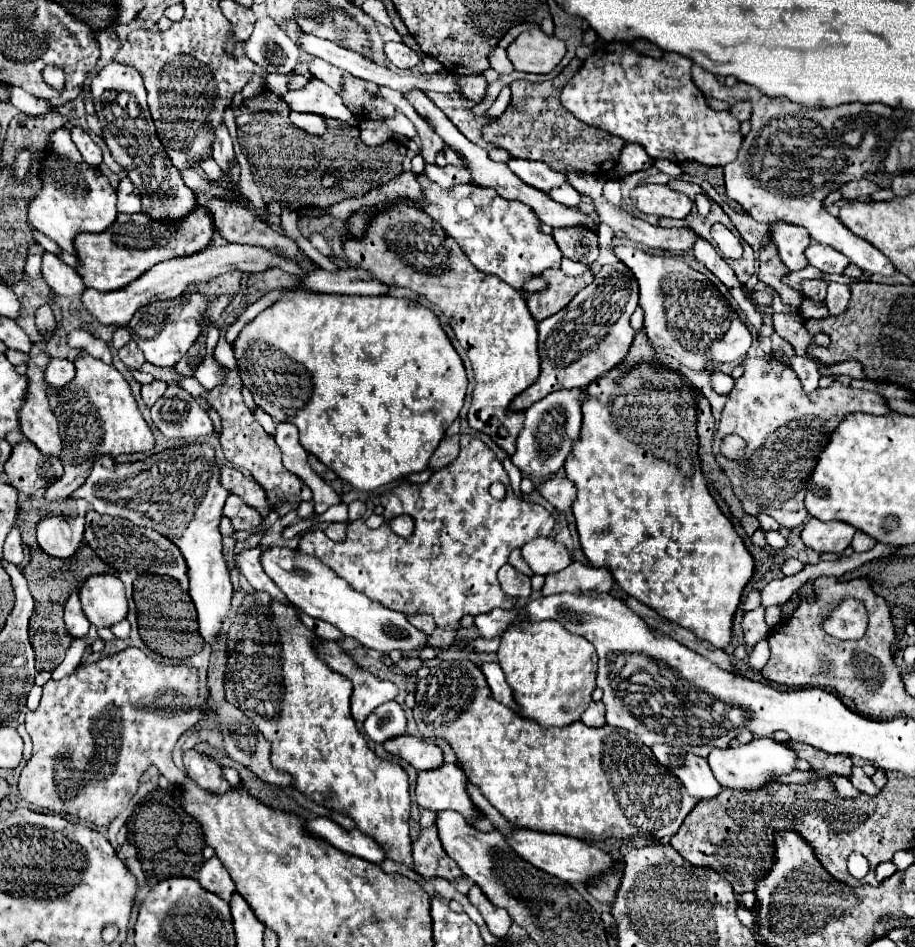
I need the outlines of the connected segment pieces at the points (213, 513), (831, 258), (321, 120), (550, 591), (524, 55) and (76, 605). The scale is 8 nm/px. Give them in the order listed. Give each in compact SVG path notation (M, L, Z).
M185 445L161 451L157 455L151 455L145 461L131 463L123 467L117 467L111 457L99 457L93 463L93 469L81 485L81 489L75 491L75 497L87 499L93 509L101 515L115 515L129 519L133 525L141 527L153 527L155 531L169 537L183 553L187 561L187 577L189 577L189 595L197 607L197 621L199 621L199 633L205 639L207 645L215 645L219 641L219 631L223 625L223 619L231 613L231 601L233 601L233 583L229 579L229 571L223 559L223 545L221 545L221 533L219 533L219 521L223 515L223 505L229 493L219 485L217 481L217 463L215 463L215 451L209 445Z
M809 245L805 249L805 257L807 257L809 265L817 267L823 273L843 273L843 269L849 263L849 259L845 255L837 253L835 249L829 249L825 245Z
M291 111L290 120L293 125L301 127L307 133L313 135L323 135L327 131L327 123L325 117L315 115L315 113L299 113L299 111Z
M573 561L567 569L557 573L545 575L545 585L541 595L555 595L555 593L581 593L581 591L597 591L609 593L613 587L613 577L605 567L591 567Z
M539 27L523 31L509 47L507 55L517 71L549 73L565 55L565 43L545 35Z
M73 593L65 605L65 627L73 639L83 639L89 631L89 621L81 613L81 603L77 593Z

